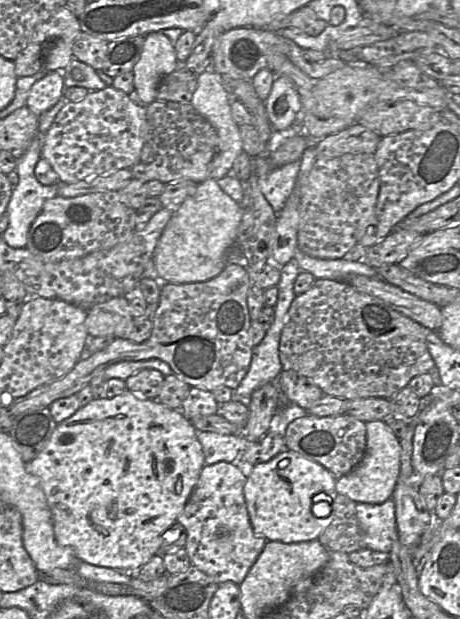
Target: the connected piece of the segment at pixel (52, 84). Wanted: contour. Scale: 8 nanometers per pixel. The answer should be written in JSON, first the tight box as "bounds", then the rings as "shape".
{"bounds":[26,72,65,116],"shape":[[[48,72],[35,82],[28,94],[26,106],[37,116],[53,107],[65,90],[64,77],[60,72]]]}

